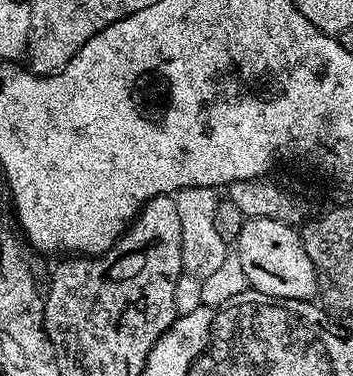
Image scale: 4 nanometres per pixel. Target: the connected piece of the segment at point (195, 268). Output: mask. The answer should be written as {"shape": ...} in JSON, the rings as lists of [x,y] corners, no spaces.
{"shape":[[[184,188],[175,196],[179,206],[179,226],[183,226],[183,258],[181,259],[181,277],[175,286],[175,310],[178,316],[191,314],[202,307],[201,295],[203,282],[223,266],[227,255],[227,245],[215,231],[214,219],[219,201],[217,188]]]}

